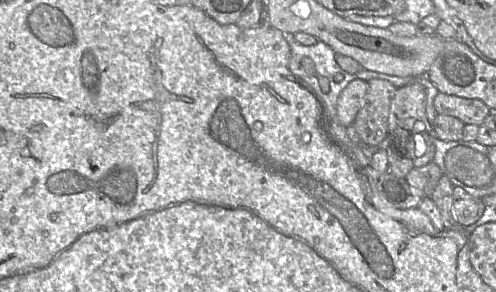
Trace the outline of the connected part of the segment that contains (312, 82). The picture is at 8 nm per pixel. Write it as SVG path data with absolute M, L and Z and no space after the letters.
M289 38L290 44L290 61L289 69L292 74L308 85L315 95L318 97L319 101L323 107L323 115L325 118L326 125L330 125L333 128L333 131L337 134L340 140L345 144L345 148L348 148L352 153L352 158L355 159L356 163L364 168L370 164L370 159L365 155L361 150L361 147L358 147L354 142L351 141L347 134L347 127L344 127L337 118L337 101L339 95L346 88L346 86L355 79L362 79L368 82L371 79L381 79L386 80L392 83L397 88L406 86L415 82L419 82L423 85L426 95L426 116L428 122L432 125L436 115L438 115L434 109L433 101L435 96L439 93L435 85L427 79L427 77L397 77L387 74L382 74L370 70L362 69L358 73L350 74L343 71L336 62L336 53L334 50L322 41L318 41L315 45L305 46L294 39Z

